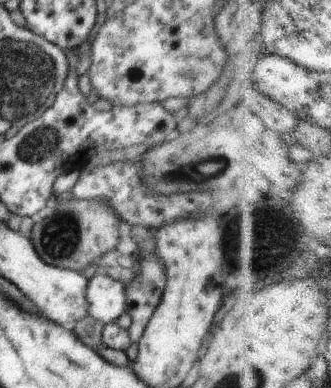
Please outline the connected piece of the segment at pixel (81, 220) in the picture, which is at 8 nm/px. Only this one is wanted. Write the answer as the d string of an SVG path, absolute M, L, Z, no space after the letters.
M73 196L70 199L56 200L52 206L54 206L54 211L52 211L54 214L42 222L35 223L30 237L38 255L46 263L82 272L88 264L94 263L106 252L110 252L116 247L122 247L118 239L120 237L121 216L118 215L113 205L109 204L108 200L83 200Z

